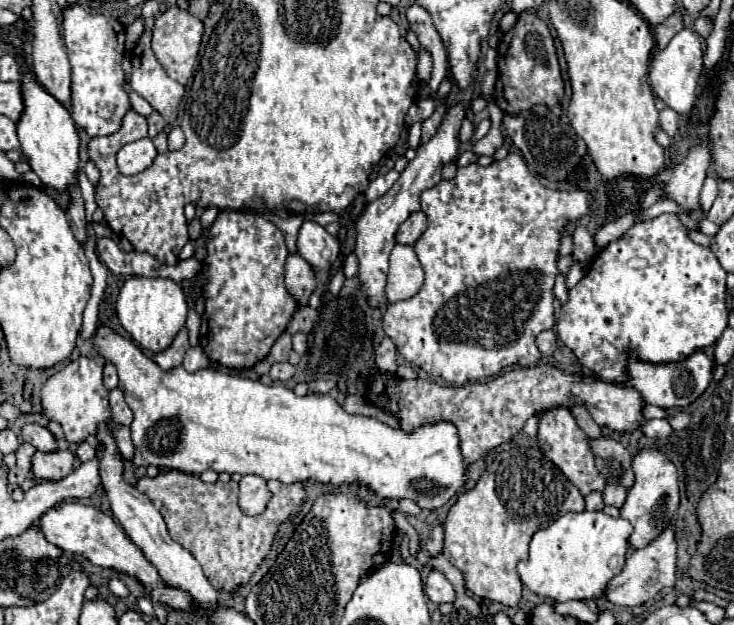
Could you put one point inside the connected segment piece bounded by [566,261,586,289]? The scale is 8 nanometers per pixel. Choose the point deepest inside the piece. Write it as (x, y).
(577, 272)

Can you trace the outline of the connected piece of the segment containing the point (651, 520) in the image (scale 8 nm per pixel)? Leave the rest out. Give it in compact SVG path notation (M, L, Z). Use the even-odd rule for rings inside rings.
M644 447L634 455L632 469L636 473L636 483L628 491L626 503L620 509L620 517L632 523L634 533L630 537L630 545L632 549L640 549L648 545L648 541L652 541L652 537L656 537L656 533L668 525L668 521L674 519L678 509L678 473L666 453L652 447Z

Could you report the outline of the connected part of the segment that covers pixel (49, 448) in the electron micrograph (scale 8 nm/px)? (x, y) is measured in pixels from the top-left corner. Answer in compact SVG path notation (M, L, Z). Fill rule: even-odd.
M30 423L30 425L24 425L22 427L22 437L26 443L34 445L38 451L42 453L54 453L58 451L58 441L56 437L42 425L38 423Z

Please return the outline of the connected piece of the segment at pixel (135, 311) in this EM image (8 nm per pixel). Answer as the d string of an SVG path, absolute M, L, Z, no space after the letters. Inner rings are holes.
M132 277L120 289L120 297L116 303L118 319L124 331L146 351L162 353L174 341L174 337L184 329L188 317L188 301L186 293L172 279L146 279Z

